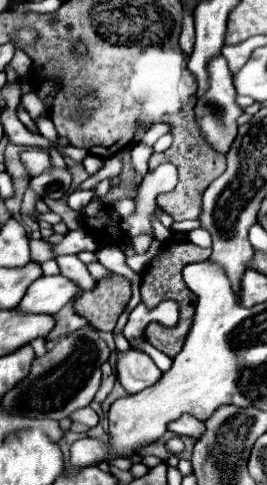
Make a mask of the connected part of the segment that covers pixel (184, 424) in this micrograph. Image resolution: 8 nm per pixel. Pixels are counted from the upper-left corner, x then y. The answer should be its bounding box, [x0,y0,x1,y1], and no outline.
[168,415,206,439]

